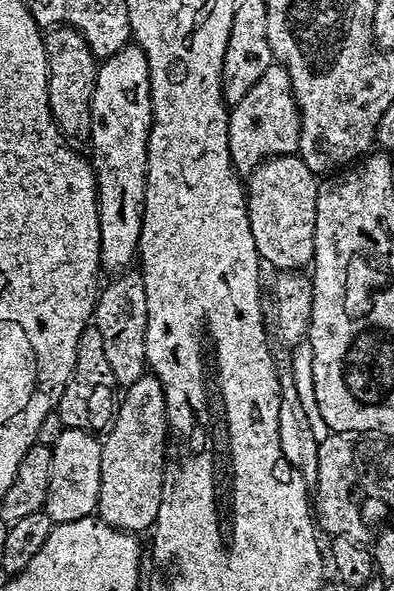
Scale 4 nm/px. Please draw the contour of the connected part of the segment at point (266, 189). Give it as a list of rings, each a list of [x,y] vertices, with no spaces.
[[[300,154],[279,155],[275,159],[267,159],[253,170],[253,174],[247,179],[247,202],[249,204],[249,220],[251,221],[251,237],[255,237],[255,249],[261,254],[262,260],[273,267],[277,267],[278,272],[299,271],[308,268],[313,261],[313,250],[315,249],[315,209],[317,208],[317,185],[319,179],[303,165]]]

